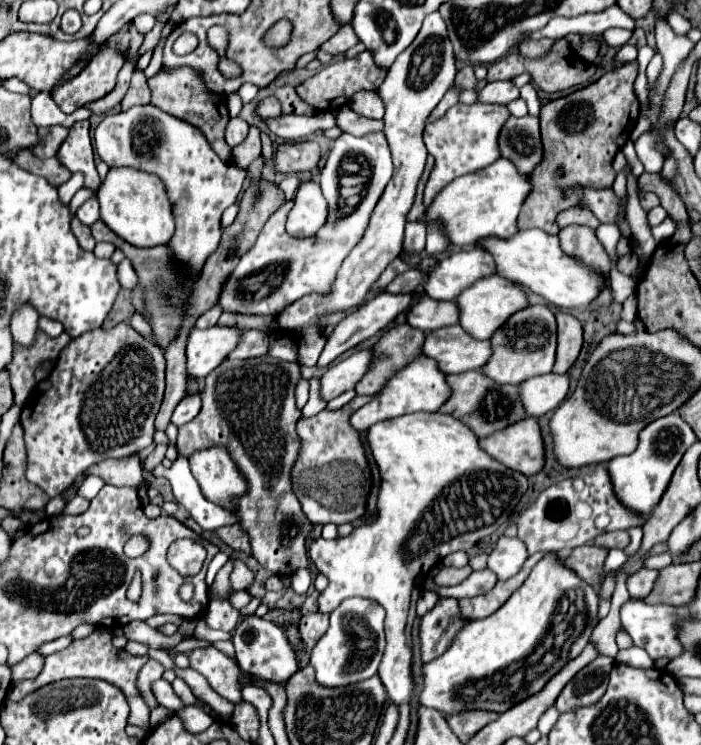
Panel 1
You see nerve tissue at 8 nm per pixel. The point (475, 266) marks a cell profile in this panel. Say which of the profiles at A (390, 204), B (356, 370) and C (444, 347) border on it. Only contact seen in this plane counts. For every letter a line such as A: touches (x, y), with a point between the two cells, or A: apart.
A: apart
B: apart
C: apart

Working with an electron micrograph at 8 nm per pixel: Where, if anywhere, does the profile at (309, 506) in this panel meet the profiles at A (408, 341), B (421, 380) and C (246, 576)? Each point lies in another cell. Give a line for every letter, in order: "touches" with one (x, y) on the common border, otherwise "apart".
A: touches (365, 395)
B: touches (355, 412)
C: apart

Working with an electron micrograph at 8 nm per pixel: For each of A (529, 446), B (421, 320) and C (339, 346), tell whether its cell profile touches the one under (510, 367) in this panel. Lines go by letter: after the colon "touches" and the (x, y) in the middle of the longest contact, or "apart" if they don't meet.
A: apart
B: apart
C: apart

